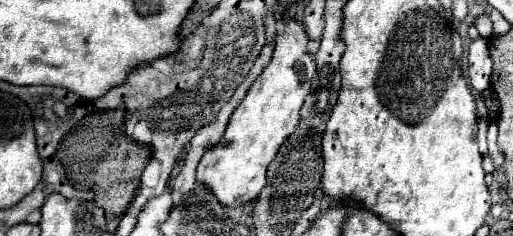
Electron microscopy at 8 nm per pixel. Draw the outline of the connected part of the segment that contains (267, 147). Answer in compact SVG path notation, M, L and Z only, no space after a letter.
M290 19L278 29L268 69L262 69L258 81L250 85L242 103L234 109L222 141L204 153L196 171L198 181L212 189L220 205L242 207L254 201L264 189L268 163L296 129L302 103L310 93L310 83L316 73L316 61L308 51L308 41L306 27L298 19Z

